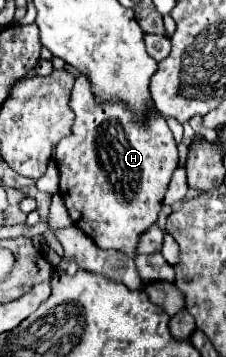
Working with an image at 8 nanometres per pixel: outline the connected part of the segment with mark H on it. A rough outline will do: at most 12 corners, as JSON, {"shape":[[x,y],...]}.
{"shape":[[76,79],[60,195],[100,249],[134,257],[178,149],[162,113]]}

